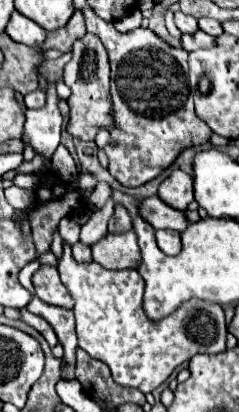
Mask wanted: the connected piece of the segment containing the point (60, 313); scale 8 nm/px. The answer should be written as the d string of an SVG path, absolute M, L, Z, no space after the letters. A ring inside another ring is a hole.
M34 296L32 302L26 308L32 314L38 314L44 320L48 320L48 324L54 328L60 344L64 346L64 358L62 358L62 362L66 364L66 368L62 370L62 378L64 380L72 380L74 378L74 352L76 352L74 312L72 310L66 310L66 308L50 306L50 304L42 302L38 296Z

